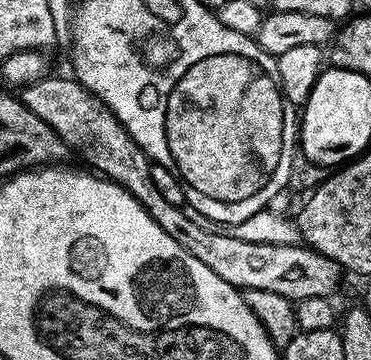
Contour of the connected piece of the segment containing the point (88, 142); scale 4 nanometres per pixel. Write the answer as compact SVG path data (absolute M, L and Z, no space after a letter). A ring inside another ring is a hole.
M72 76L53 77L43 77L35 84L24 87L19 94L22 104L31 112L35 112L35 116L39 116L39 120L43 120L43 124L50 126L69 145L70 151L74 155L82 154L96 173L108 178L111 182L118 182L123 189L131 192L131 196L135 196L135 200L139 200L139 204L149 213L151 220L155 220L155 224L159 224L159 228L163 228L163 232L167 232L167 236L171 236L171 240L175 240L175 244L179 244L179 248L187 248L187 252L191 252L191 256L195 256L195 260L207 264L207 268L211 268L211 272L215 272L215 276L227 280L227 284L236 286L242 292L246 290L279 292L279 296L289 299L294 304L307 300L311 296L320 298L333 296L337 285L341 282L343 271L341 265L332 262L327 256L301 244L251 243L247 240L236 239L228 232L220 234L217 231L220 229L217 228L201 228L194 221L187 220L182 207L171 204L171 200L167 200L163 197L163 192L159 192L155 180L151 177L151 168L154 163L143 152L143 148L139 148L139 144L135 144L135 140L127 132L127 128L123 128L119 119L76 78Z

